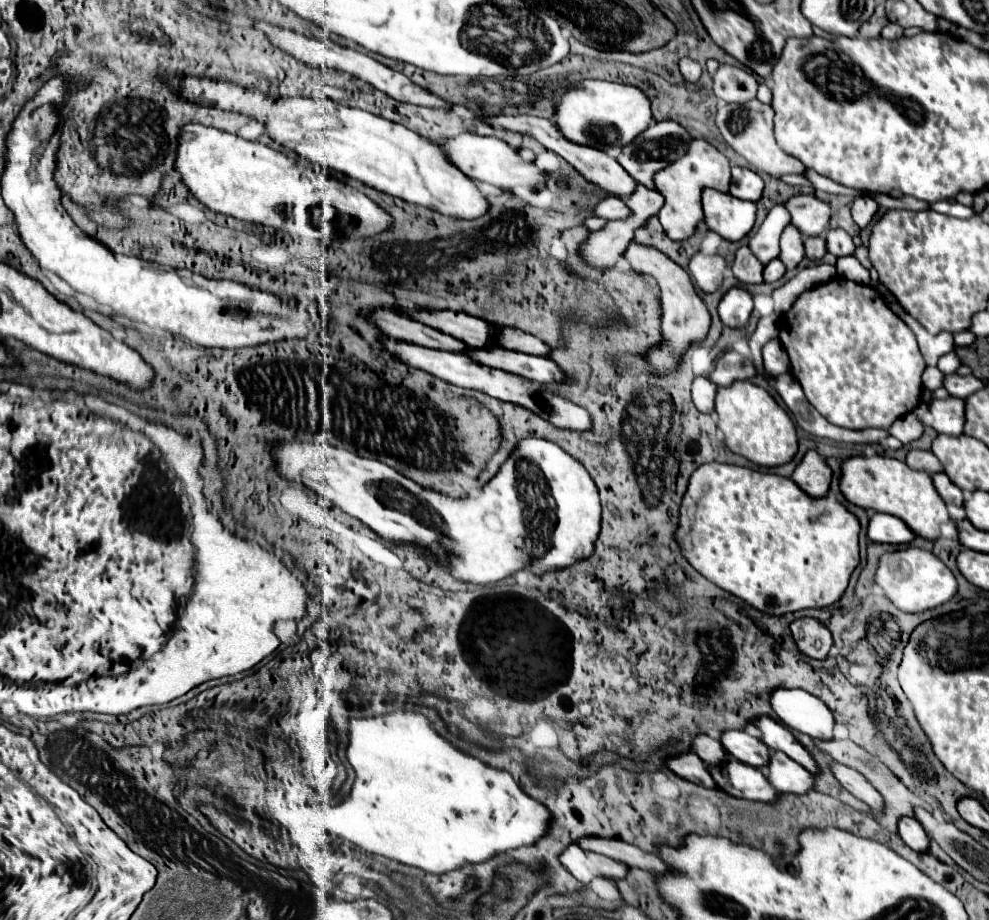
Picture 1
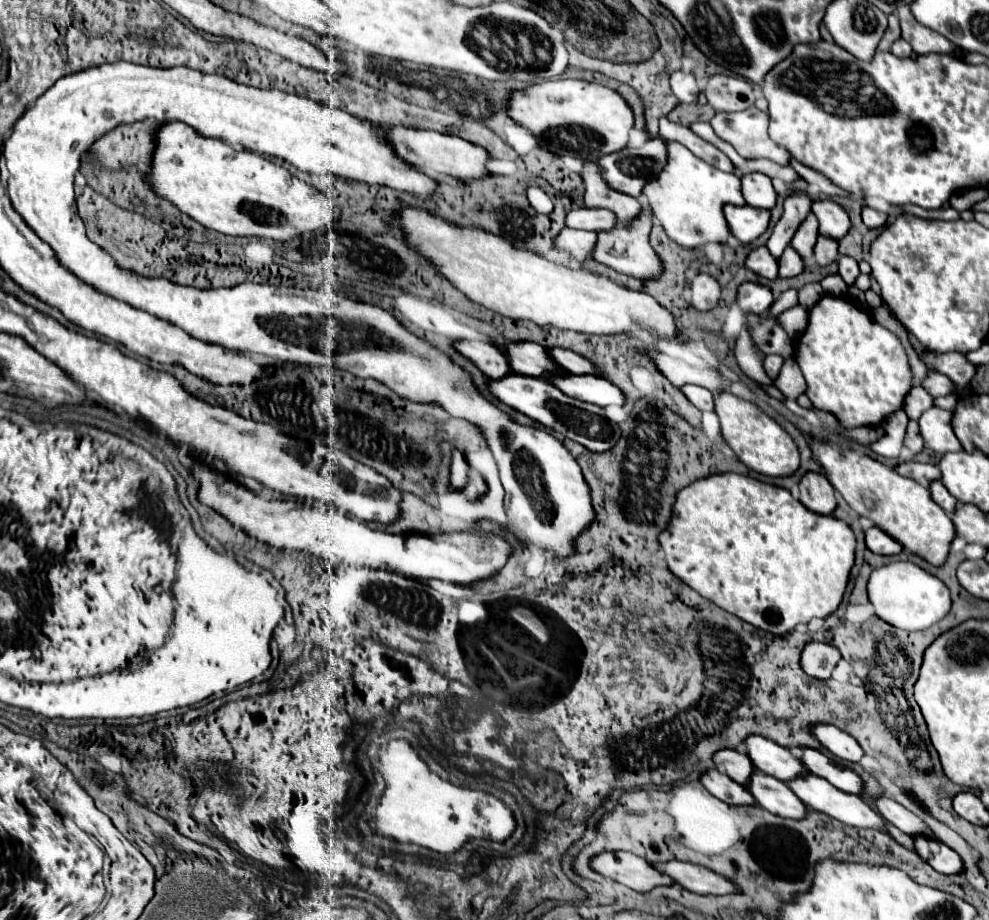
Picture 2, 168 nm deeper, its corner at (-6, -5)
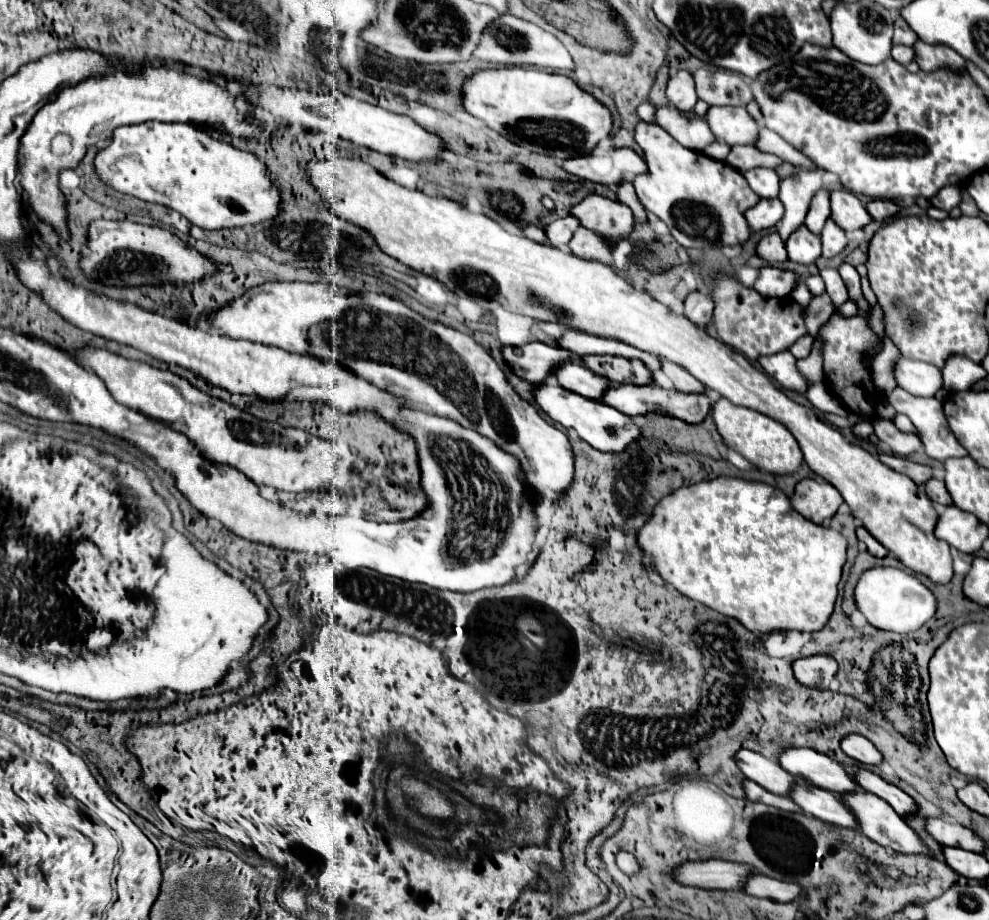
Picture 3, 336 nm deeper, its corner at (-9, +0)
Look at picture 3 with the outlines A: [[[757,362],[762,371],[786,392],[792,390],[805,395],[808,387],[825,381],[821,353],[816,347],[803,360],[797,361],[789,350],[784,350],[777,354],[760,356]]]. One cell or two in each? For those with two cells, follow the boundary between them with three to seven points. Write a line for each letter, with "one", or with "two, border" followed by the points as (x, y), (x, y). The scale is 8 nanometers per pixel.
A: two, border (797, 361), (795, 363), (796, 368), (809, 386)

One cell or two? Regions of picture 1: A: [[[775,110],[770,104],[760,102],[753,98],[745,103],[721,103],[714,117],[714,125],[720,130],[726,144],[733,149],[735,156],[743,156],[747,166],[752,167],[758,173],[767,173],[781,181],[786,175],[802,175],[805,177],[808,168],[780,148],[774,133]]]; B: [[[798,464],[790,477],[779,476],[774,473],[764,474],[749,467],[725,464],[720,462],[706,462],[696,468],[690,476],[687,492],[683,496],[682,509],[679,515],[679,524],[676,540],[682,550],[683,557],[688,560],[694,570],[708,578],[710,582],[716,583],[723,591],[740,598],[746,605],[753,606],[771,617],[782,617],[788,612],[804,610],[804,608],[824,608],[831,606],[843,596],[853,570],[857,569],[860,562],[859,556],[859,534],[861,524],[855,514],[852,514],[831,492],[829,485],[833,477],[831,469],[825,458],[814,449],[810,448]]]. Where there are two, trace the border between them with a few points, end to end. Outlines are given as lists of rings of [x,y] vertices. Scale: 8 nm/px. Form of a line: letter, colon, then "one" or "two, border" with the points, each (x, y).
A: one
B: two, border (790, 476), (810, 495), (818, 497), (829, 492)

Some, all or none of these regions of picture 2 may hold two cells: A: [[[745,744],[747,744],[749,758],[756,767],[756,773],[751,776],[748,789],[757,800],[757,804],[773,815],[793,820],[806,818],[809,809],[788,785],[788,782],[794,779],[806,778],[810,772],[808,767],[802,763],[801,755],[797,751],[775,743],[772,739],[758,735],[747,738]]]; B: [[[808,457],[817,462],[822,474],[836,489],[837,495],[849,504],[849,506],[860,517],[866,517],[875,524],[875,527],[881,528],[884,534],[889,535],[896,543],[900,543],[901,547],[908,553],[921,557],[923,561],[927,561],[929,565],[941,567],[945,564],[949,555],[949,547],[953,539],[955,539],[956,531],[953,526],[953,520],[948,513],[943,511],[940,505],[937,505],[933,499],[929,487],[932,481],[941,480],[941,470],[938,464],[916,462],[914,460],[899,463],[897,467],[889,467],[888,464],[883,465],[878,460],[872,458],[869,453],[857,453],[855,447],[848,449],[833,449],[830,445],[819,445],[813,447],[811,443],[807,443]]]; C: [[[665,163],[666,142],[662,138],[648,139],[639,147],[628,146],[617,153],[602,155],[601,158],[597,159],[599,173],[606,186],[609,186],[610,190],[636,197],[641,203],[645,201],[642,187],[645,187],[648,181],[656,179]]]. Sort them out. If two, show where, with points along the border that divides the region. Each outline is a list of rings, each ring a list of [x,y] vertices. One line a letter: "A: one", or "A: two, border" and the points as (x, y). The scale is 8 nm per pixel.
A: two, border (756, 770), (772, 776), (787, 782)
B: two, border (893, 468), (902, 476), (912, 478), (927, 488)
C: one

